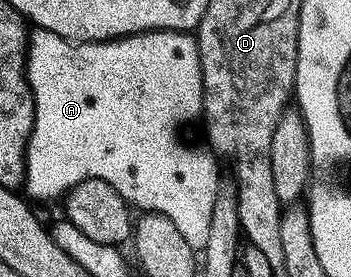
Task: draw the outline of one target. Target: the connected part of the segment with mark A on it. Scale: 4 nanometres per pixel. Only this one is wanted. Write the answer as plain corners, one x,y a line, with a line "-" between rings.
36,28
28,38
26,67
28,69
28,84
32,87
36,113
34,114
32,133
28,139
28,154
24,158
23,191
33,201
56,199
59,201
73,188
77,188
83,180
101,180
110,186
114,186
114,190
118,190
120,197
128,201
133,209
143,210
144,212
157,212
166,218
170,218
170,222
174,222
174,226
178,226
178,230
182,233
182,238
186,238
186,242
190,242
192,248
197,250
204,249
207,246
210,218
213,217
214,198
218,193
222,172
216,169
217,157
207,147
201,146
199,148
196,144
188,144
187,138
184,137
184,127
187,124
194,123
195,120
197,123
204,111
202,66
200,65
200,51
196,45
195,35
188,32
153,30
150,32
137,32
134,36
122,36
119,40
73,42
45,28

